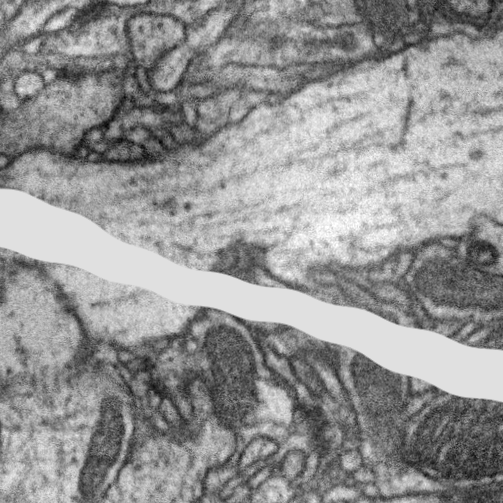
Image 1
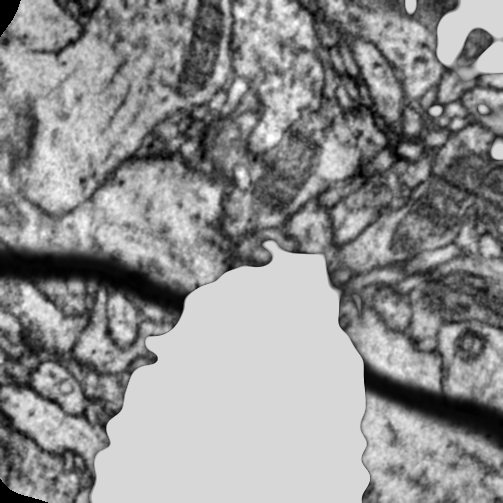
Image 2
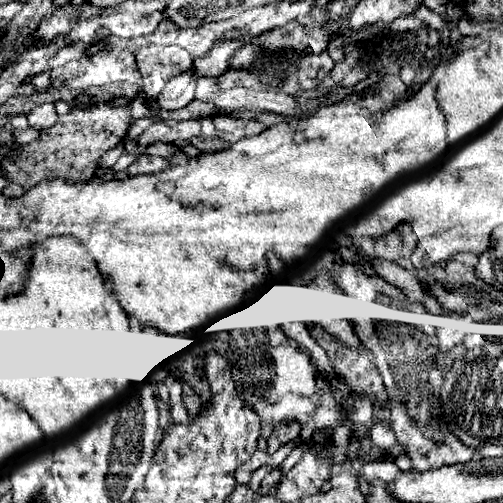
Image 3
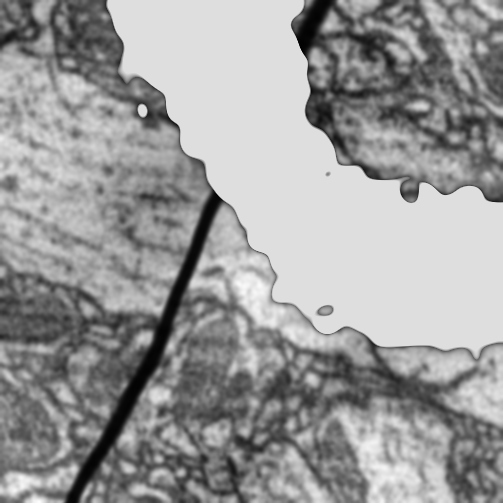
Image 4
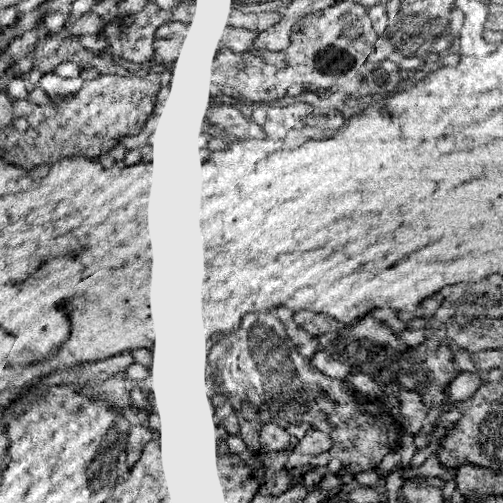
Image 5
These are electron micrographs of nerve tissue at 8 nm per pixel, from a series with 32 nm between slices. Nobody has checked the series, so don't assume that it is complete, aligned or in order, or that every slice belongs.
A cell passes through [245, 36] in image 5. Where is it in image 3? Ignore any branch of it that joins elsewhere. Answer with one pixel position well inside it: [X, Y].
[156, 64]

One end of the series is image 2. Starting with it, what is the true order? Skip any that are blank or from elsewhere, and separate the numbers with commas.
2, 3, 1, 4, 5

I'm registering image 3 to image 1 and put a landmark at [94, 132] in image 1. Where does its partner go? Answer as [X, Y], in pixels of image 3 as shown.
[110, 152]

